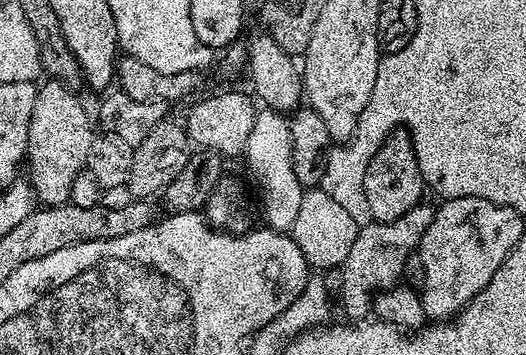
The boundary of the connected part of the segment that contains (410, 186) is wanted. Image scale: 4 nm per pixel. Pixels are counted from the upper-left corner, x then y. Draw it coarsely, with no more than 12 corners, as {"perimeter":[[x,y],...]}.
{"perimeter":[[400,127],[365,171],[371,221],[424,200],[411,135]]}

